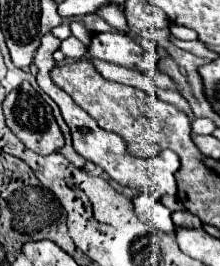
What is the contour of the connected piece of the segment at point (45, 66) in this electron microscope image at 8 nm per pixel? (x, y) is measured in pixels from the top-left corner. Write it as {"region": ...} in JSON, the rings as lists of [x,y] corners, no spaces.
{"region":[[[46,33],[42,37],[42,45],[38,47],[36,51],[36,57],[34,57],[34,67],[38,69],[36,73],[36,81],[40,85],[42,91],[46,91],[54,101],[56,105],[60,107],[62,111],[62,117],[66,121],[66,125],[70,127],[70,133],[72,133],[72,143],[74,143],[74,149],[88,161],[92,161],[94,165],[102,167],[110,179],[114,179],[116,183],[124,185],[124,187],[134,187],[134,189],[154,189],[158,195],[176,195],[176,179],[174,179],[174,173],[178,171],[178,157],[174,151],[170,149],[164,149],[160,151],[156,157],[152,159],[142,159],[142,157],[132,157],[126,153],[126,145],[124,141],[116,135],[116,133],[110,133],[110,131],[104,131],[96,125],[96,121],[84,111],[80,109],[72,97],[62,91],[50,77],[50,71],[56,67],[56,61],[52,57],[52,53],[60,47],[60,39],[54,37],[52,33]]]}

